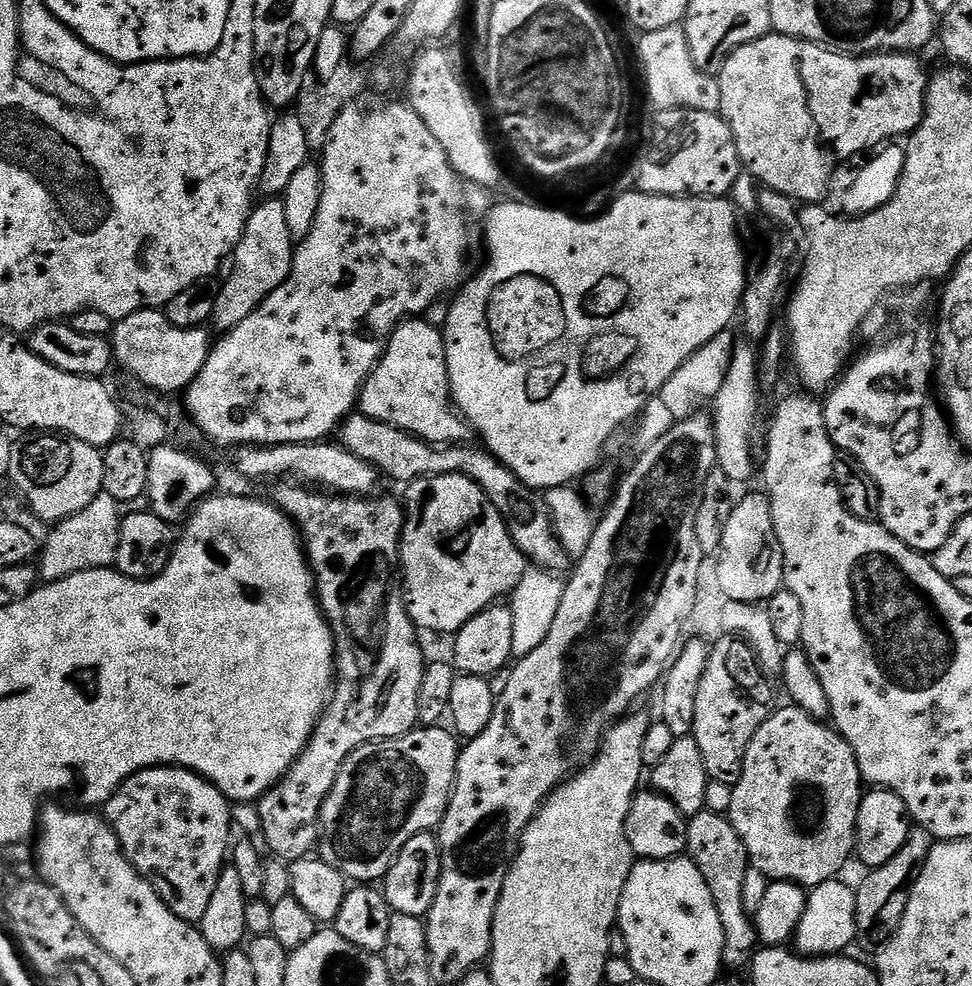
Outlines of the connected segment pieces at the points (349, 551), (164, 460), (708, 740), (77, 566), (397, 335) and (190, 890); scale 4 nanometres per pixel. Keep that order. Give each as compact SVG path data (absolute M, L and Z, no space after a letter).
M280 482L270 495L271 503L275 504L281 512L285 512L293 524L302 541L302 547L308 557L308 567L312 569L312 578L316 586L316 599L320 601L320 609L324 611L324 619L328 621L328 627L332 630L332 641L336 644L336 670L334 676L334 687L329 695L328 703L324 706L324 712L316 724L312 737L308 739L308 745L302 750L302 754L286 770L286 774L275 784L265 796L261 796L258 801L260 807L260 832L264 835L264 840L268 843L267 851L275 859L285 862L302 860L309 855L312 847L317 847L320 835L320 811L334 786L334 780L338 778L338 772L350 758L354 750L358 750L362 745L373 740L393 740L399 736L413 731L417 727L420 715L418 714L418 690L422 690L422 678L426 667L424 652L420 649L420 644L416 641L418 629L408 617L408 603L404 601L404 581L402 579L402 569L400 567L400 533L404 531L406 519L406 508L390 497L384 496L381 500L376 498L365 498L363 495L333 494L328 490L317 490L312 486L305 486L300 482Z
M165 442L149 449L146 498L150 500L149 509L156 517L171 524L180 524L192 514L200 501L217 489L216 476L204 461L170 445L171 443Z
M724 634L715 645L711 645L706 664L706 674L702 674L702 682L698 682L698 698L694 702L694 726L692 739L698 742L698 750L702 750L702 762L708 771L709 781L717 780L723 784L736 784L740 777L739 769L744 763L744 755L758 730L774 711L772 705L772 688L769 677L760 671L756 663L756 655L748 641L741 640L735 634Z
M100 492L86 510L78 510L70 518L51 525L48 537L42 540L42 555L39 557L38 576L41 581L64 580L70 574L78 574L95 568L110 568L115 565L118 554L118 534L122 519L122 506L110 494Z
M427 318L402 320L392 331L388 349L376 364L376 368L368 376L358 401L359 415L374 418L378 422L386 422L390 426L409 432L411 436L425 440L427 444L447 446L465 443L470 436L470 425L454 407L450 395L452 387L448 381L448 363L446 362L446 346L443 331L430 326Z
M147 768L135 772L103 805L102 815L114 830L126 858L154 886L156 893L178 918L199 925L210 906L210 897L230 856L233 805L210 781L189 768Z

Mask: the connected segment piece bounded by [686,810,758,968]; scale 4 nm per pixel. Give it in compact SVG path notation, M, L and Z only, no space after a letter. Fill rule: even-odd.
M707 810L688 820L687 859L698 866L706 886L710 886L710 898L718 906L718 918L724 931L724 964L727 967L740 968L749 963L758 951L758 939L753 917L742 902L742 882L749 870L746 846L738 838L738 830L728 821L727 815Z

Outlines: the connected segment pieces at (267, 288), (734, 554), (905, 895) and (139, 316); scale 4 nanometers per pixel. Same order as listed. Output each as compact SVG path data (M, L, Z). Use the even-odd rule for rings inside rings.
M268 198L262 202L248 217L247 229L232 255L230 272L221 283L219 296L215 300L210 324L220 334L227 334L234 326L244 322L270 293L288 280L292 269L296 244L287 225L284 201Z
M749 491L742 502L738 502L734 514L730 514L716 562L716 584L725 592L723 595L734 602L767 602L784 587L784 559L774 530L772 504L763 491Z
M913 827L906 838L906 846L886 862L886 866L871 869L869 878L856 890L856 940L864 944L882 946L896 931L902 922L902 914L906 914L906 902L910 902L910 890L914 882L918 882L918 874L922 874L922 866L926 858L930 858L930 850L934 841L926 830Z
M143 308L126 318L115 321L110 343L112 354L117 365L121 364L134 379L156 392L180 392L183 393L198 378L202 366L206 366L206 358L212 352L213 337L208 337L209 329L179 328L174 326L163 311L155 308Z

